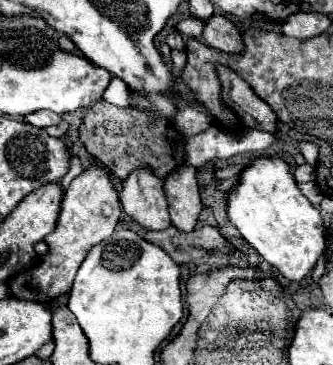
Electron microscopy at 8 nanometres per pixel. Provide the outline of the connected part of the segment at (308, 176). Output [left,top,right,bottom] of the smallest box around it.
[294,164,316,182]

